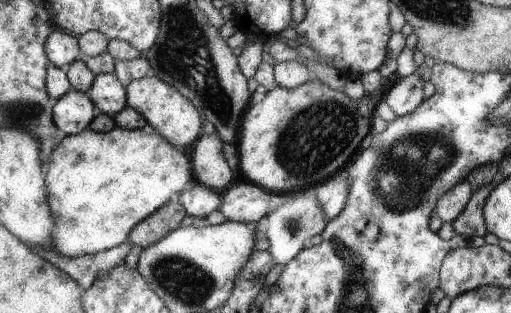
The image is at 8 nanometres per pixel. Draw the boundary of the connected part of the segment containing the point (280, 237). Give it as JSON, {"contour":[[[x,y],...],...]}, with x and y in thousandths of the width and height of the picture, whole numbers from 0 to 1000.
{"contour":[[[613,604],[560,620],[556,652],[548,652],[530,684],[523,684],[507,703],[507,716],[515,725],[528,776],[524,802],[534,812],[538,847],[554,843],[556,850],[605,783],[603,773],[611,754],[628,748],[630,738],[638,735],[640,709],[632,655],[624,649]]]}

